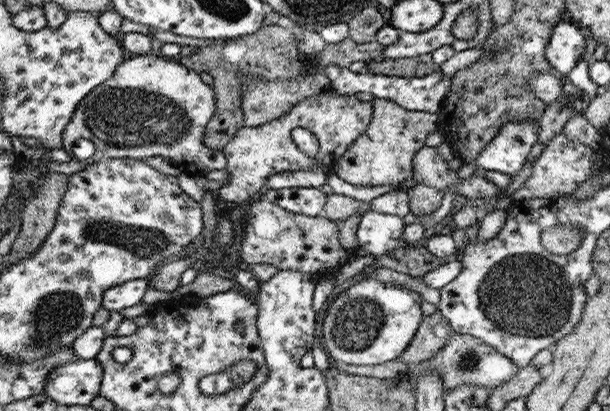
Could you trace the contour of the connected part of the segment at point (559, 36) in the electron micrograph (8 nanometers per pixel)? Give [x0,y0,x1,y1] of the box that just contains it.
[545,21,586,76]

